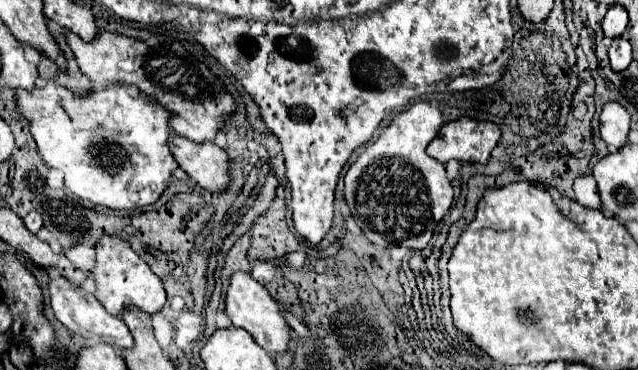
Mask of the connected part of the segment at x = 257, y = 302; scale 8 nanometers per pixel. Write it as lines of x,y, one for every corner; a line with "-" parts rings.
235,272
227,290
225,298
225,312
231,318
231,322
243,330
247,330
259,346
263,346
271,354
283,354
289,350
291,342
291,328
285,320
283,308
271,294
261,286
257,280
253,280
247,272

